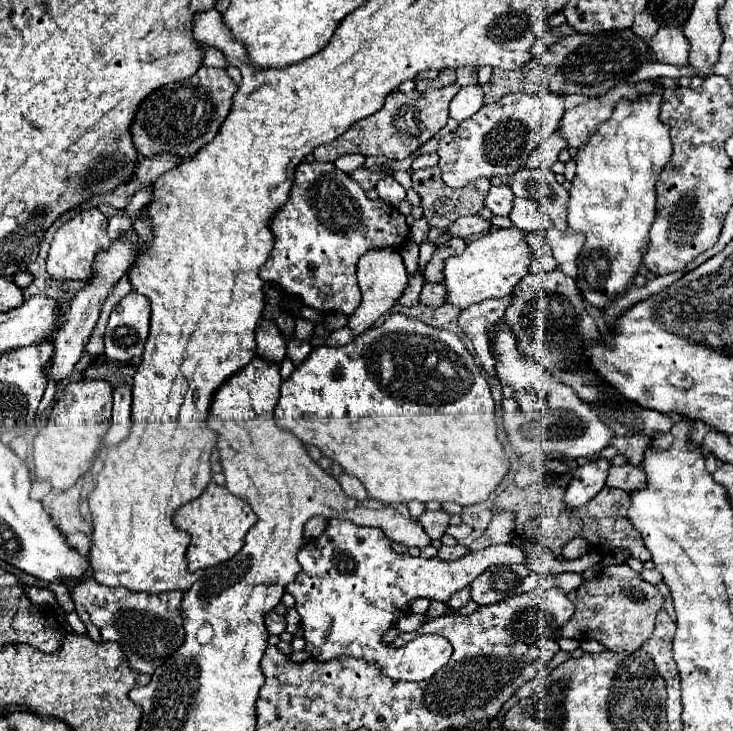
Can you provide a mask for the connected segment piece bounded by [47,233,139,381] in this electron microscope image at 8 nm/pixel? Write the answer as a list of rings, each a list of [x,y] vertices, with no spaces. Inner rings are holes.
[[[121,233],[121,239],[115,239],[111,243],[109,249],[101,249],[93,261],[93,275],[87,279],[87,285],[75,295],[75,299],[71,301],[69,305],[69,313],[65,315],[65,321],[61,325],[61,329],[53,335],[53,341],[55,341],[55,357],[53,357],[53,365],[47,373],[47,379],[55,379],[55,381],[61,381],[65,377],[71,375],[75,363],[79,361],[83,349],[85,349],[85,343],[99,319],[99,311],[101,311],[101,305],[105,303],[107,295],[113,291],[113,287],[117,285],[117,281],[129,271],[129,267],[133,265],[133,257],[135,257],[135,249],[137,249],[137,243],[139,243],[139,235],[137,233]]]

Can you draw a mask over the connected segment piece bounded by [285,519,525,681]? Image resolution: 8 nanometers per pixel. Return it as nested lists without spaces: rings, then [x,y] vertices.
[[[331,519],[329,525],[327,525],[327,529],[325,529],[325,533],[323,533],[321,537],[313,539],[313,541],[309,541],[309,543],[299,551],[297,559],[299,559],[299,563],[301,563],[301,571],[297,573],[295,581],[285,587],[285,591],[295,597],[295,609],[297,609],[297,613],[301,615],[303,639],[307,641],[307,643],[305,643],[305,649],[311,649],[311,657],[313,657],[315,661],[331,661],[331,659],[341,657],[341,655],[351,655],[351,657],[357,657],[357,659],[365,659],[365,661],[369,661],[369,663],[375,663],[375,665],[381,669],[381,673],[383,673],[385,677],[393,679],[393,681],[423,681],[423,679],[429,679],[435,671],[439,671],[443,665],[447,665],[447,661],[449,661],[449,657],[451,657],[451,653],[453,653],[453,647],[449,645],[449,641],[447,641],[445,637],[417,637],[415,641],[411,641],[409,645],[399,647],[399,649],[397,649],[397,647],[391,647],[391,645],[387,645],[387,643],[383,643],[383,635],[397,623],[397,619],[399,619],[403,613],[409,611],[409,605],[411,605],[413,599],[417,599],[417,597],[441,599],[441,589],[445,589],[445,599],[449,599],[455,591],[469,587],[471,581],[473,581],[479,573],[483,573],[487,567],[491,567],[491,565],[525,563],[523,551],[517,549],[517,547],[513,547],[513,545],[509,545],[509,543],[505,543],[505,545],[491,545],[491,547],[487,547],[487,549],[473,551],[473,553],[469,553],[469,555],[465,555],[465,557],[461,557],[461,559],[455,559],[455,561],[443,561],[443,559],[439,559],[439,557],[423,559],[423,557],[413,557],[413,555],[409,555],[409,553],[395,553],[393,547],[391,547],[391,539],[389,539],[381,529],[377,529],[377,527],[359,527],[359,525],[355,525],[355,523],[347,521],[347,519]]]

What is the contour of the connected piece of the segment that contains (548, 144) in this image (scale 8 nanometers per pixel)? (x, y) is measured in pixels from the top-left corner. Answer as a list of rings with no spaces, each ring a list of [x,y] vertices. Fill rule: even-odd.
[[[553,133],[553,137],[543,141],[535,149],[533,157],[529,157],[529,161],[525,163],[525,169],[545,169],[545,171],[549,171],[557,163],[557,155],[563,147],[565,147],[565,141],[561,141],[559,133]]]

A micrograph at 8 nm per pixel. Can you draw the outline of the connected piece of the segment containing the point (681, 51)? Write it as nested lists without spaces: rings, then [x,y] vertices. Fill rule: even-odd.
[[[659,27],[649,41],[649,47],[659,63],[669,63],[675,67],[687,65],[689,39],[685,39],[685,33],[679,27]]]

